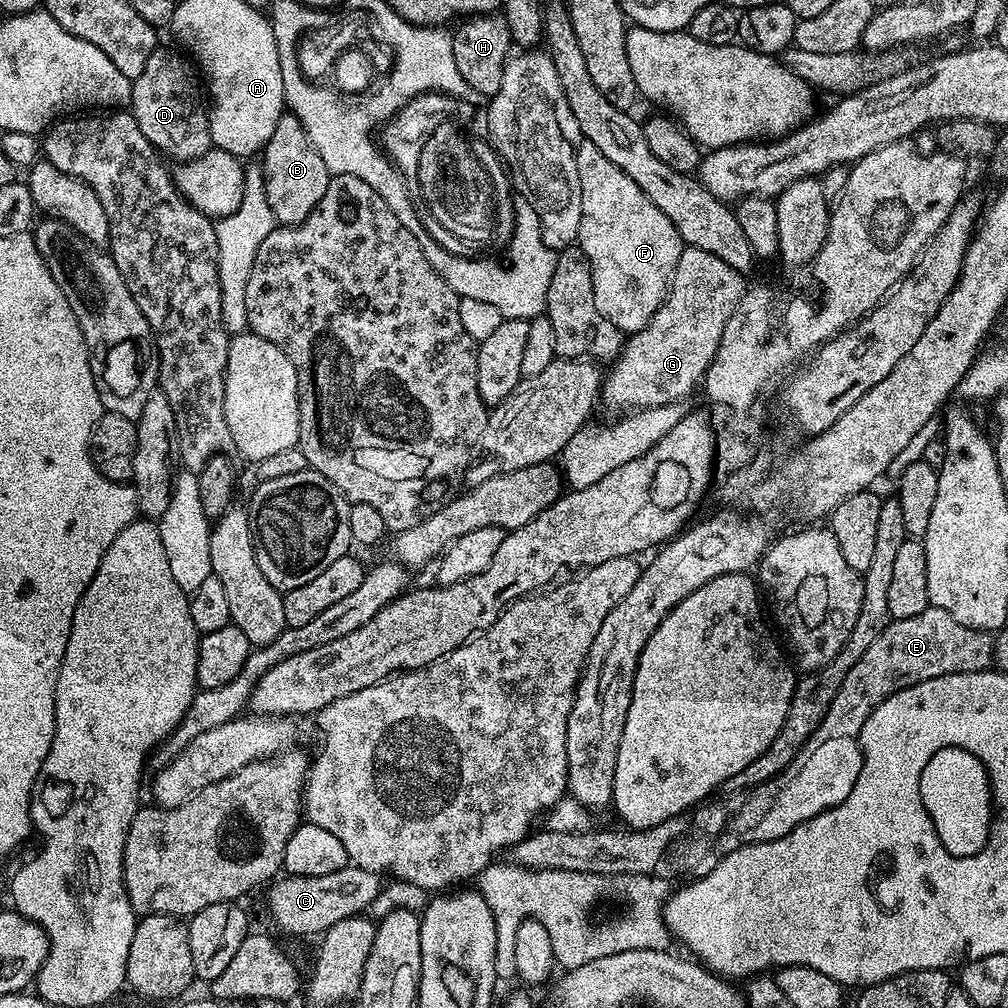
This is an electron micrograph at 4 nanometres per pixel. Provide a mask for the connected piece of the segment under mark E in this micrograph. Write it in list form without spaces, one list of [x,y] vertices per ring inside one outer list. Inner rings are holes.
[[[930,606],[922,610],[922,614],[914,614],[914,618],[892,620],[886,630],[870,642],[866,654],[850,666],[842,686],[838,686],[838,694],[834,694],[834,702],[830,702],[830,710],[826,710],[826,718],[822,718],[812,737],[824,740],[824,736],[860,732],[866,718],[870,718],[886,698],[898,694],[898,690],[955,672],[987,672],[993,664],[993,633],[962,626],[962,622],[954,622],[946,610]]]

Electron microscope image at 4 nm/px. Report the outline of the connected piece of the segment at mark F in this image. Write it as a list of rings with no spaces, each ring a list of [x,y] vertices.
[[[581,139],[576,149],[576,161],[578,162],[578,182],[582,182],[582,222],[578,247],[586,254],[592,271],[594,282],[594,303],[598,310],[618,326],[618,330],[625,334],[640,332],[654,318],[658,306],[668,297],[668,284],[672,280],[674,270],[678,266],[678,258],[686,247],[680,239],[678,230],[674,230],[674,222],[638,190],[638,182],[634,178],[626,178],[598,146],[590,141]]]

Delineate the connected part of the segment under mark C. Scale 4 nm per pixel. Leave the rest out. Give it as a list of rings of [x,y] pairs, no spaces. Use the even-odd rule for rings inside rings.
[[[355,866],[334,870],[334,874],[285,875],[267,889],[269,890],[268,912],[272,915],[273,922],[282,931],[289,932],[292,936],[314,935],[315,937],[317,934],[330,930],[334,922],[342,922],[351,916],[365,913],[374,898],[378,898],[381,887],[381,873]]]

